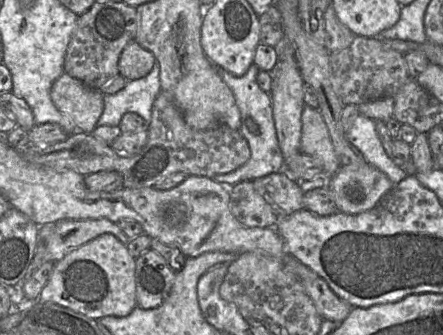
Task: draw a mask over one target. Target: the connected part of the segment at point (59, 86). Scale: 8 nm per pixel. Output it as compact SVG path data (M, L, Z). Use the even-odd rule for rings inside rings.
M62 73L53 83L50 97L54 106L69 117L82 133L91 134L103 113L103 94L80 80Z

